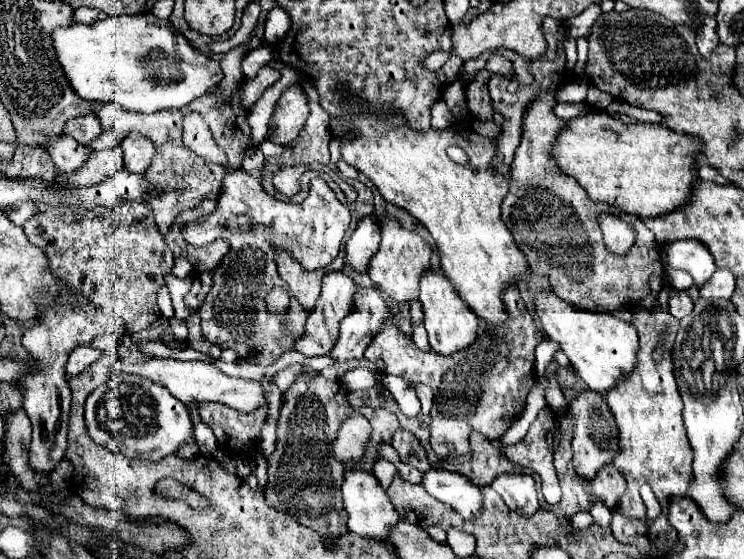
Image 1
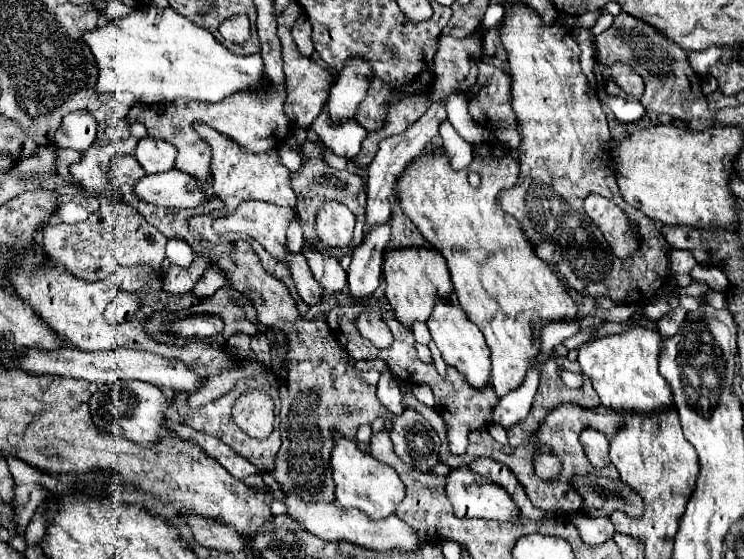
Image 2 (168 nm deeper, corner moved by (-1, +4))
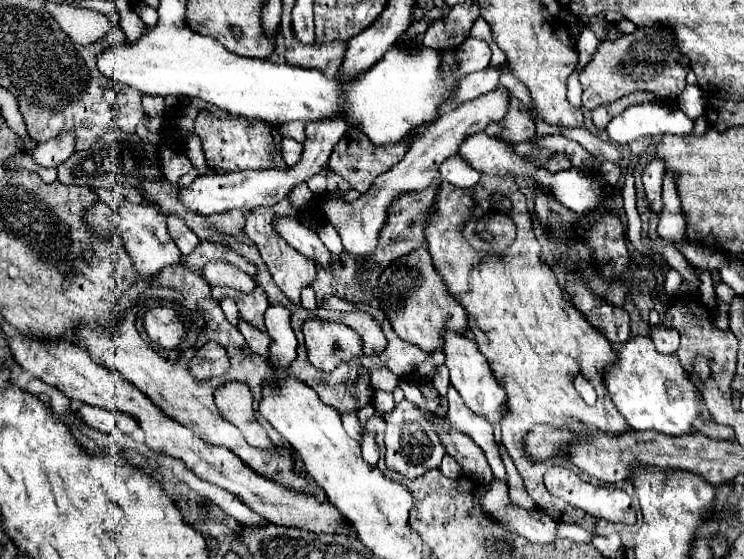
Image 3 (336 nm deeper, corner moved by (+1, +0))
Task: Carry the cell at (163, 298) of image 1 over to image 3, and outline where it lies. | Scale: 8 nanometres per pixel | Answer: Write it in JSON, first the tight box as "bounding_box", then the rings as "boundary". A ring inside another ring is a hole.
{"bounding_box":[185,242,257,276],"boundary":[[[199,242],[199,248],[185,260],[197,260],[193,264],[189,264],[189,268],[197,270],[197,268],[203,268],[205,266],[205,260],[227,260],[229,264],[241,268],[243,272],[247,272],[249,276],[253,276],[253,272],[257,272],[257,268],[253,268],[253,264],[249,264],[243,256],[235,254],[231,248],[227,246],[221,246],[221,244],[211,244],[211,242]]]}

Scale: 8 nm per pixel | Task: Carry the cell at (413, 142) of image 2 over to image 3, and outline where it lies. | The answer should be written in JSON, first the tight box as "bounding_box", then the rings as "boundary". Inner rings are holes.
{"bounding_box":[445,68,499,108],"boundary":[[[485,68],[481,72],[467,74],[459,82],[457,90],[449,96],[445,106],[447,108],[457,108],[457,106],[461,106],[461,104],[465,104],[469,100],[475,100],[475,98],[495,90],[497,86],[499,86],[499,70],[495,70],[495,68]]]}

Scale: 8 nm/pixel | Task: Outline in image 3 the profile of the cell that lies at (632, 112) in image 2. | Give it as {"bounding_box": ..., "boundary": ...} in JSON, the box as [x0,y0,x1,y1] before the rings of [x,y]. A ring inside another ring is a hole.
{"bounding_box":[607,102,693,144],"boundary":[[[653,102],[625,108],[617,118],[607,124],[607,134],[615,144],[629,144],[643,136],[663,136],[667,132],[685,136],[693,130],[693,120],[687,118],[677,106]]]}

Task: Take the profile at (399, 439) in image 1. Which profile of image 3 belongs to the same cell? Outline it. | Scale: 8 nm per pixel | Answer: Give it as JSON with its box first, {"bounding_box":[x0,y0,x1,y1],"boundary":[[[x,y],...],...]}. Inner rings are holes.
{"bounding_box":[385,400,447,478],"boundary":[[[403,400],[399,404],[395,404],[395,408],[391,412],[385,414],[387,420],[387,430],[385,430],[385,462],[389,468],[405,474],[407,478],[419,478],[425,472],[439,468],[441,460],[445,456],[445,446],[439,440],[437,428],[447,428],[447,418],[439,416],[435,412],[423,410],[421,406]]]}

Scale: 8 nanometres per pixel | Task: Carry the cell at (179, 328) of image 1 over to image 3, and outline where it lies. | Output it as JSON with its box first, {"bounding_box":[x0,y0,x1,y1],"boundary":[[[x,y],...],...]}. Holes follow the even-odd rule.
{"bounding_box":[167,216,199,256],"boundary":[[[167,216],[167,230],[169,230],[173,242],[177,244],[179,252],[181,252],[183,256],[191,254],[191,252],[197,248],[199,238],[185,226],[185,222],[183,222],[181,218],[177,218],[177,216]]]}

